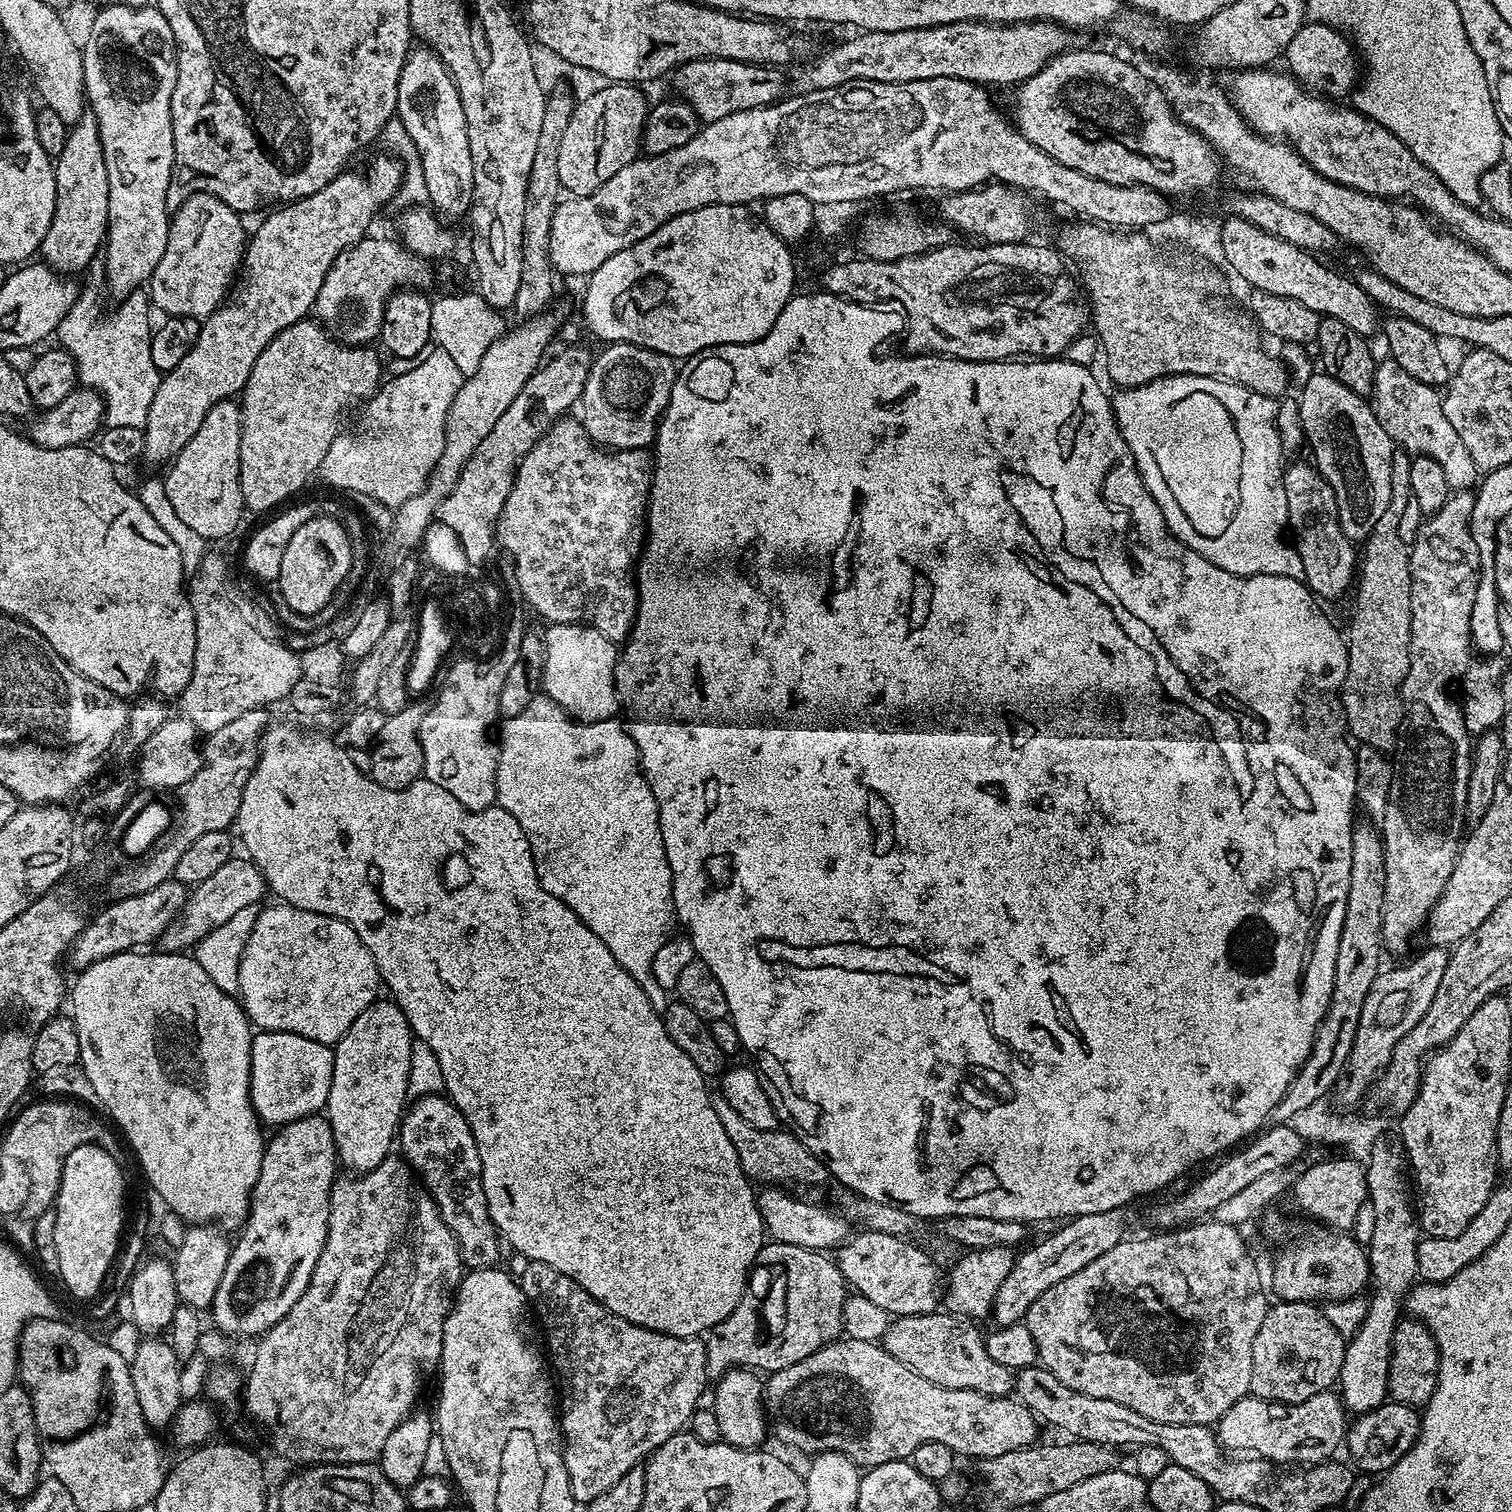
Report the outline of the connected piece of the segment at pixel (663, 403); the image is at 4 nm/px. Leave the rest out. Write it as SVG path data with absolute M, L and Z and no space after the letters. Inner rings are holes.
M609 343L599 353L595 353L586 378L586 386L578 401L578 419L584 425L592 443L609 450L621 452L631 448L647 449L655 441L656 430L660 427L660 417L668 409L670 394L674 390L678 364L675 359L658 350L650 350L633 344Z

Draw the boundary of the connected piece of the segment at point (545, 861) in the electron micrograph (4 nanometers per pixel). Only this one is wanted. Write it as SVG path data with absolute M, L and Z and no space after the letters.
M543 694L533 695L530 706L526 706L526 710L522 710L522 714L507 717L499 729L500 757L496 771L496 804L510 814L514 814L514 818L518 818L518 826L522 826L522 830L530 842L530 850L540 885L550 894L554 894L554 898L566 902L566 906L570 906L570 910L574 910L574 914L578 914L578 918L582 918L582 922L586 926L590 926L590 930L594 930L594 934L598 934L598 938L602 938L602 942L606 942L606 950L610 950L610 954L614 954L618 966L622 966L622 970L626 970L626 974L630 974L630 978L634 978L634 982L638 982L638 986L642 986L646 998L650 998L650 1002L656 1009L663 1010L670 1003L670 992L658 984L652 967L654 966L654 956L673 935L672 924L677 923L670 862L666 862L666 846L662 842L658 802L654 798L643 772L640 771L640 757L629 729L625 725L623 728L618 721L619 719L616 718L587 722L577 720L569 716L563 708L558 707L550 697Z

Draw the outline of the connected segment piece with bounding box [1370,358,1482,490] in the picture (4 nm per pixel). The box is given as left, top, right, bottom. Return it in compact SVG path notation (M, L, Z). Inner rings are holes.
M1384 358L1376 365L1376 384L1372 388L1370 403L1396 446L1409 454L1434 458L1434 462L1442 466L1449 489L1472 490L1477 487L1482 473L1474 458L1470 458L1470 450L1466 450L1462 438L1458 438L1458 430L1450 426L1441 393L1433 385L1410 378L1398 362Z

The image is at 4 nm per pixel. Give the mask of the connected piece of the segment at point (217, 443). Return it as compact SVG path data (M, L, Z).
M229 398L210 406L194 438L190 438L180 453L172 457L167 465L168 473L163 473L166 496L175 513L207 542L226 539L246 516L240 485L241 446L240 405Z

